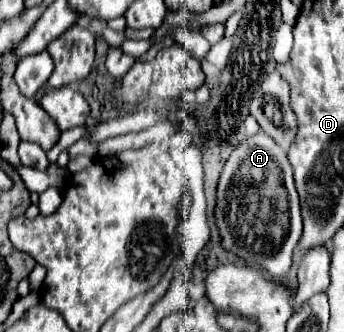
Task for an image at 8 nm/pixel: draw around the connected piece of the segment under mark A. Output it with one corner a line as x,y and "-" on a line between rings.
264,132
246,138
236,146
236,150
226,160
218,186
216,186
216,208
214,208
216,226
222,238
222,248
234,252
236,256
244,258
250,266
260,266
268,270
270,276
280,278
292,266
292,254
302,234
302,216
300,216
300,202
298,192
292,180
292,166
286,158
286,152

